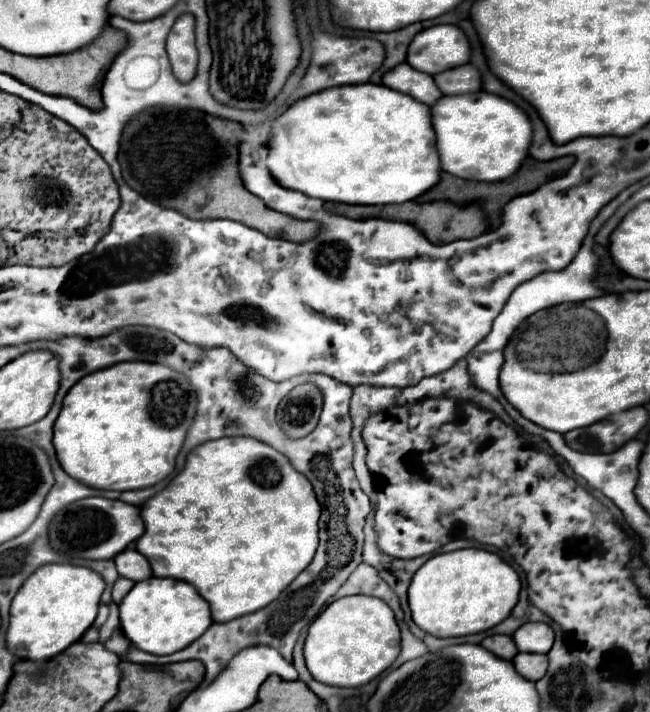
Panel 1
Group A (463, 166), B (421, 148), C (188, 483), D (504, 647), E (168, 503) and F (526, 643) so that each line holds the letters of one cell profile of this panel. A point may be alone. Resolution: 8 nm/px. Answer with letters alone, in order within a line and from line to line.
A
B
C E
D
F

